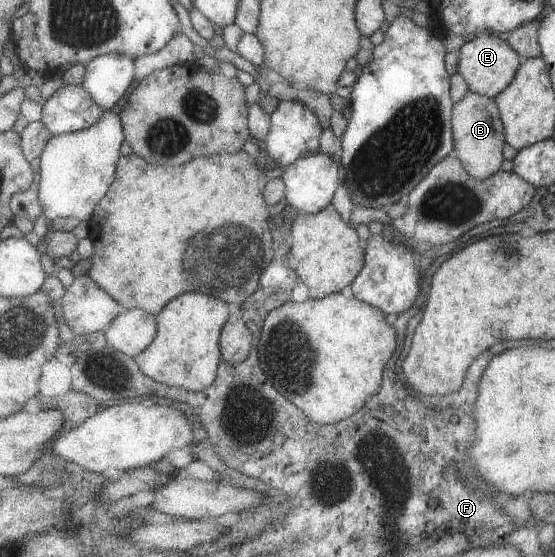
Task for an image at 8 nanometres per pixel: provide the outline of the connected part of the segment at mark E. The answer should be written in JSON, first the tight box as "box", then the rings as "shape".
{"box":[457,32,522,98],"shape":[[[490,32],[472,36],[458,51],[457,72],[465,78],[469,92],[494,98],[501,90],[504,90],[512,78],[522,59],[519,54],[508,44]]]}

